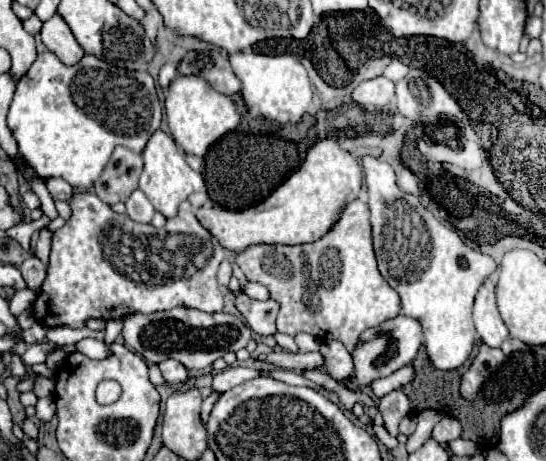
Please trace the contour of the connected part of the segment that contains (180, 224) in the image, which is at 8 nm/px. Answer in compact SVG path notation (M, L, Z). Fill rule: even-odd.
M76 192L70 208L72 218L52 236L48 272L32 304L32 316L40 324L46 328L84 328L92 318L126 318L136 312L152 314L174 306L222 312L224 302L216 272L226 250L198 222L190 202L182 202L178 216L160 230L116 214L92 192ZM172 236L190 236L190 250L168 248Z

